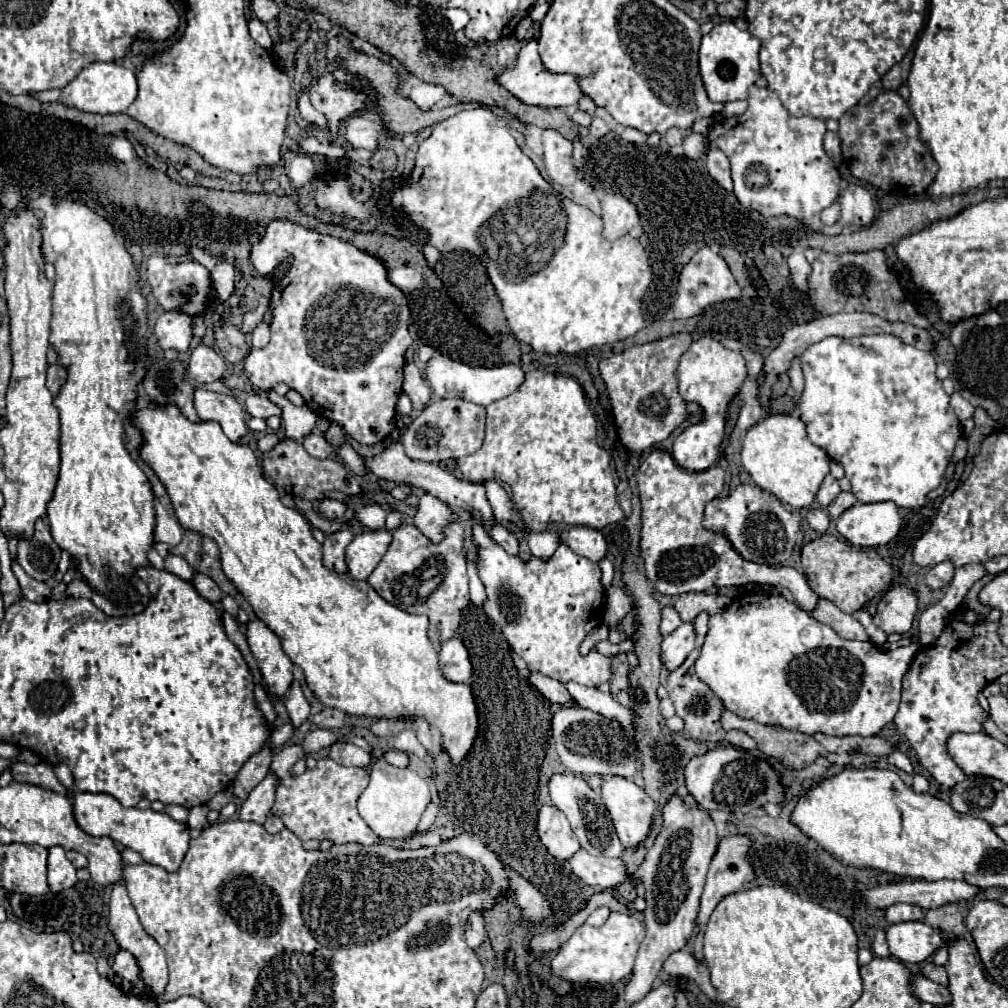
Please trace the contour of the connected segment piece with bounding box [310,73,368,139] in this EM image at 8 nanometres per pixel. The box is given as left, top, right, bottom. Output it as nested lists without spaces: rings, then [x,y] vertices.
[[[326,73],[310,87],[310,101],[316,111],[326,115],[332,139],[336,137],[340,117],[352,115],[354,111],[362,109],[366,105],[366,99],[368,93],[364,91],[354,91],[348,85],[336,85],[330,73]]]

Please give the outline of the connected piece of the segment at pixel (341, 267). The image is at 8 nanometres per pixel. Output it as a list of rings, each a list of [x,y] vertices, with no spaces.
[[[272,221],[262,239],[252,245],[250,257],[254,257],[254,263],[266,263],[266,259],[282,263],[282,259],[292,257],[286,277],[270,297],[274,315],[270,325],[272,339],[264,349],[252,349],[246,359],[250,383],[258,389],[286,383],[304,397],[318,417],[342,425],[354,441],[362,445],[384,441],[396,427],[394,413],[402,391],[404,353],[412,345],[412,337],[408,331],[408,299],[388,281],[382,261],[336,237],[320,235],[288,221]]]

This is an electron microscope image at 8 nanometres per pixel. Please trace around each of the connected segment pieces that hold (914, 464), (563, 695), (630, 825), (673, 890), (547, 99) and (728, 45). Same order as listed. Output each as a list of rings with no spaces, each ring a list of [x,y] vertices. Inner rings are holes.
[[[862,335],[862,337],[826,337],[814,345],[810,345],[802,355],[802,371],[804,371],[804,393],[800,401],[800,419],[806,423],[808,437],[814,445],[822,447],[834,461],[844,465],[846,477],[852,483],[852,493],[860,503],[882,503],[892,501],[902,509],[920,509],[926,505],[926,495],[936,489],[944,477],[944,471],[954,455],[954,445],[960,439],[960,419],[950,407],[950,397],[942,389],[942,381],[936,377],[936,361],[932,353],[920,351],[912,345],[904,345],[894,335]]]
[[[530,671],[528,675],[528,681],[550,701],[550,703],[558,703],[558,705],[564,705],[566,701],[570,701],[572,697],[568,697],[568,691],[564,689],[564,685],[556,679],[550,679],[542,673],[536,673],[536,671]]]
[[[604,777],[602,799],[624,847],[634,849],[648,839],[656,805],[642,787],[624,777]]]
[[[672,797],[672,801],[668,801],[668,805],[664,807],[662,833],[648,851],[644,865],[640,865],[638,869],[644,881],[648,903],[644,911],[646,937],[640,945],[632,979],[628,981],[624,991],[624,1001],[628,1005],[638,1003],[650,993],[652,983],[658,971],[662,969],[662,963],[668,959],[670,953],[682,949],[688,937],[692,935],[700,893],[706,881],[706,871],[718,849],[716,843],[716,827],[712,819],[706,815],[706,811],[688,809],[678,797]]]
[[[528,41],[522,45],[516,57],[516,65],[510,69],[504,69],[500,75],[496,75],[496,83],[502,85],[508,93],[512,93],[516,99],[520,99],[526,105],[540,105],[540,107],[570,107],[576,105],[576,101],[582,97],[576,79],[568,75],[552,75],[544,73],[540,55],[538,55],[538,45],[536,41]]]
[[[724,21],[716,25],[708,35],[704,35],[700,45],[700,75],[708,91],[708,97],[718,103],[746,99],[750,85],[754,85],[754,81],[760,75],[758,51],[760,41],[748,31],[738,29],[732,21]]]

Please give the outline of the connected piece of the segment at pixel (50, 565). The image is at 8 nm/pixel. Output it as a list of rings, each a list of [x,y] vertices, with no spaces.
[[[44,519],[36,523],[34,537],[20,541],[18,563],[36,581],[46,581],[58,571],[62,549],[50,535],[50,527]]]

